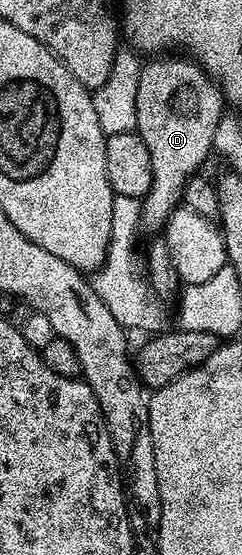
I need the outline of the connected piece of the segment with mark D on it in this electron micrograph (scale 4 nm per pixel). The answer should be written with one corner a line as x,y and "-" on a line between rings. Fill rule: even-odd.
176,54
149,60
138,78
134,128
146,142
152,163
152,185
142,198
142,220
159,229
181,203
184,183
203,169
204,159
213,151
214,130
218,130
220,117
225,115
226,101
220,85
195,60

